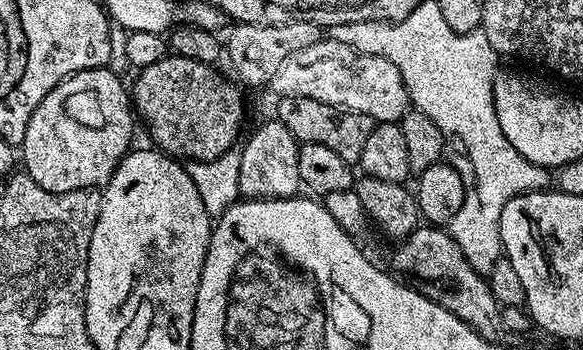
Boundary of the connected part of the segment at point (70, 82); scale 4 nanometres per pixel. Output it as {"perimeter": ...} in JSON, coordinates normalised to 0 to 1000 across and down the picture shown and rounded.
{"perimeter":[[[161,191],[151,203],[136,203],[129,214],[120,214],[117,226],[106,226],[91,257],[79,271],[70,289],[70,300],[63,300],[63,311],[57,311],[57,334],[50,334],[50,369],[43,369],[43,403],[36,411],[36,477],[50,506],[57,506],[57,517],[63,517],[63,529],[70,529],[70,540],[84,540],[84,551],[118,551],[120,546],[153,546],[158,540],[175,540],[184,531],[184,520],[194,506],[194,494],[204,477],[206,460],[226,429],[225,369],[228,351],[228,286],[221,269],[220,251],[211,249],[211,237],[201,217],[184,191]]]}

